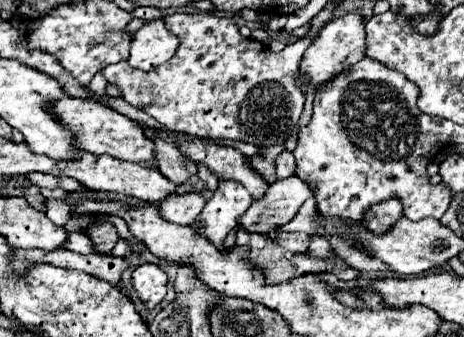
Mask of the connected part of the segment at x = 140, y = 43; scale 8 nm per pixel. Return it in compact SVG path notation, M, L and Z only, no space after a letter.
M145 20L145 24L133 34L129 64L139 70L153 70L167 62L177 46L179 38L165 30L163 20Z

